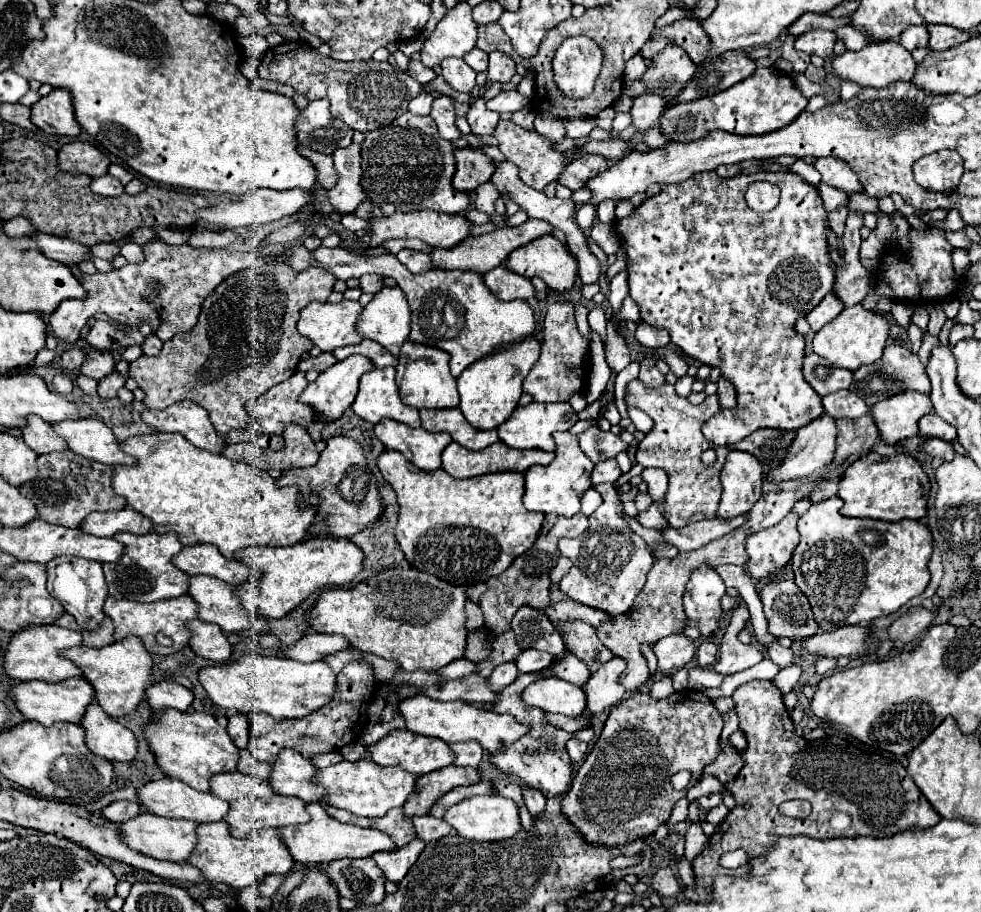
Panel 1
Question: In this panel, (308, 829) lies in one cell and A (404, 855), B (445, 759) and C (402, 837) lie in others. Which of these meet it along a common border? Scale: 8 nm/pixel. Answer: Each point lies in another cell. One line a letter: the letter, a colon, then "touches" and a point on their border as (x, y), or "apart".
A: touches (383, 850)
B: apart
C: touches (358, 825)

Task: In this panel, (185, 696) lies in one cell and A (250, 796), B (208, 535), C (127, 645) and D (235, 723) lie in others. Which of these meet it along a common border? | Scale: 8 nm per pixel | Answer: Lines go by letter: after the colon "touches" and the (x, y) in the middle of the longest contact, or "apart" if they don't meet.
A: apart
B: apart
C: touches (146, 687)
D: apart

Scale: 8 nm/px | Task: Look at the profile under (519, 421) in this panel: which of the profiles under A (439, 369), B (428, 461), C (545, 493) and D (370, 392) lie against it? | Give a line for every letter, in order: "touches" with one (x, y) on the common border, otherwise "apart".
A: apart
B: apart
C: touches (553, 437)
D: apart

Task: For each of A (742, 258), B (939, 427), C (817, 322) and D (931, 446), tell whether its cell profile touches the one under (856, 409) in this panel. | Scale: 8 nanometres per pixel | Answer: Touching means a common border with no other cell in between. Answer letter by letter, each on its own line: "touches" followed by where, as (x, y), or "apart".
A: touches (822, 404)
B: apart
C: apart
D: apart

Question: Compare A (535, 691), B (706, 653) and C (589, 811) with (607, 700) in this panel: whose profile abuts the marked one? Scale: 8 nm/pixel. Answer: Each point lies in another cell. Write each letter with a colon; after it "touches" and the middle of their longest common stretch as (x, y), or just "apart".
A: touches (585, 696)
B: apart
C: touches (620, 701)

